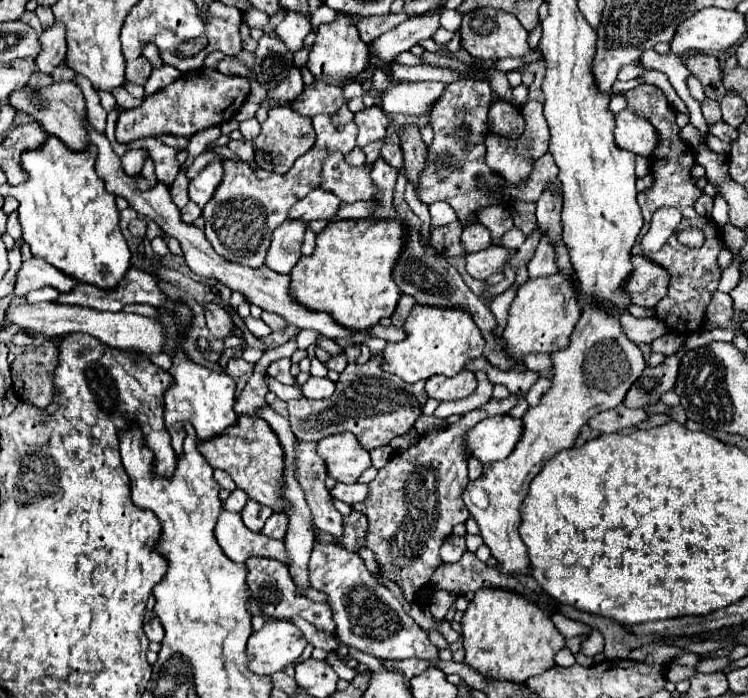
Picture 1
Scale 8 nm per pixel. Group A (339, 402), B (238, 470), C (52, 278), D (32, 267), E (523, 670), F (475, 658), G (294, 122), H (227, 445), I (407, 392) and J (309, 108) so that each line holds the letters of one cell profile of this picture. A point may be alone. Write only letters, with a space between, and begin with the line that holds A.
A I
B H
C D
E F
G
J

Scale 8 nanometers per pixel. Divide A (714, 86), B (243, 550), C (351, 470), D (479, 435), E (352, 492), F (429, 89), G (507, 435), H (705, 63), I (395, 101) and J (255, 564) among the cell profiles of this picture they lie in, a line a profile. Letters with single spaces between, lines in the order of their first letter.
A H
B
C
D G
E
F I
J

